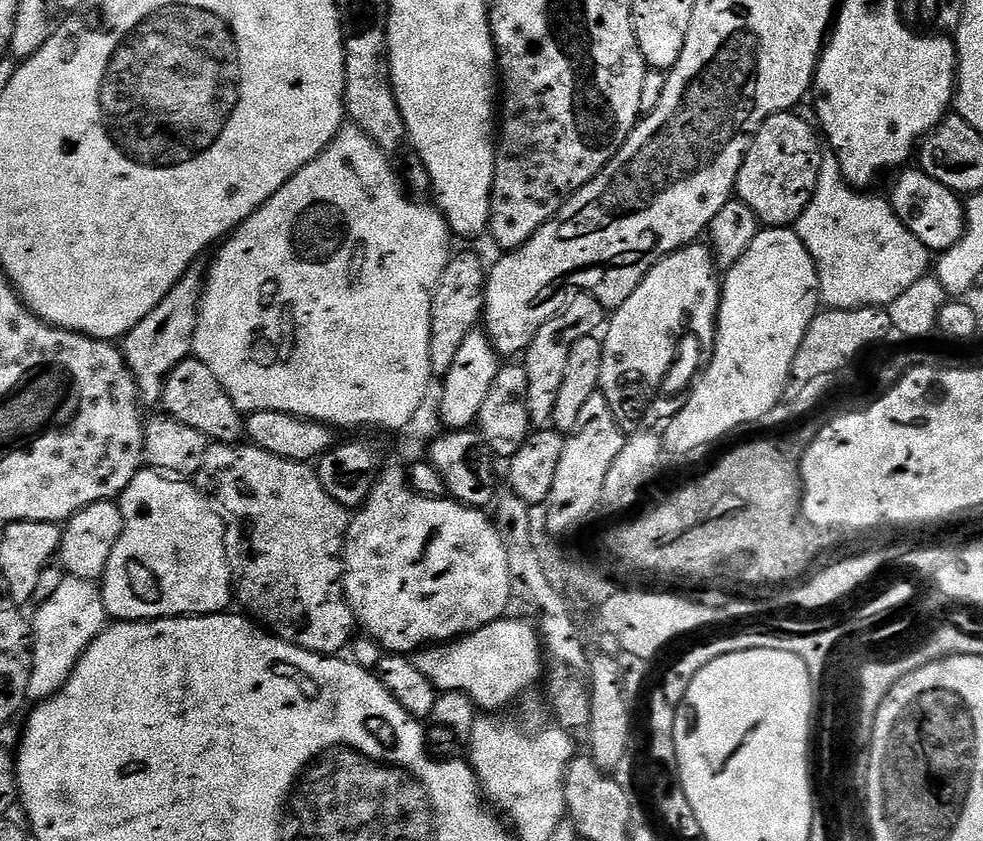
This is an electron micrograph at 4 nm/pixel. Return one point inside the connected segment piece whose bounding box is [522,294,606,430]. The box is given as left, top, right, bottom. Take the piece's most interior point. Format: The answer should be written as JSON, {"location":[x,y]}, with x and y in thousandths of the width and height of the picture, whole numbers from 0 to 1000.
{"location":[554,429]}

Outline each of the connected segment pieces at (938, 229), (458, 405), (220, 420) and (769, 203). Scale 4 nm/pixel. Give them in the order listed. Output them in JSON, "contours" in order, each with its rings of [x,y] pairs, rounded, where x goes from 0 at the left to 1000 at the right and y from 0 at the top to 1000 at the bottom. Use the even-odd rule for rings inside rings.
{"contours":[[[[924,197],[915,206],[907,219],[905,241],[909,254],[942,293],[948,302],[965,300],[981,281],[983,243],[974,229],[967,228],[958,216],[950,216],[935,199]],[[917,208],[917,209],[916,209]],[[978,238],[978,239],[977,239]]],[[[486,388],[474,403],[462,424],[458,440],[452,448],[448,461],[448,499],[456,511],[476,511],[483,505],[486,492],[490,488],[490,477],[503,455],[503,449],[511,435],[510,424],[501,414],[496,398],[491,389]]],[[[198,426],[177,435],[177,440],[171,446],[171,453],[167,457],[165,485],[170,493],[181,497],[181,502],[189,502],[189,507],[197,507],[201,516],[222,528],[239,529],[243,524],[240,522],[246,518],[250,509],[246,491],[238,483],[238,478],[234,478],[222,449],[214,445],[214,435]]],[[[809,132],[792,133],[769,156],[749,213],[748,232],[763,245],[774,268],[782,271],[809,268],[826,239],[832,221],[836,166],[829,151],[826,153],[816,139],[810,137]]]]}

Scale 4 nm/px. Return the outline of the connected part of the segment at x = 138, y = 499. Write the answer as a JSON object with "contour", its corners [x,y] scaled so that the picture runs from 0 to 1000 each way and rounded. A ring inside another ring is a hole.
{"contour":[[[143,559],[134,570],[130,581],[121,590],[120,598],[126,612],[126,629],[112,659],[112,668],[104,686],[106,719],[115,738],[170,737],[172,732],[223,732],[231,724],[228,722],[232,717],[237,717],[238,680],[236,685],[236,675],[232,672],[232,656],[228,653],[228,623],[224,620],[225,610],[218,603],[217,596],[199,579],[198,574],[187,568],[168,568],[158,559]]]}

